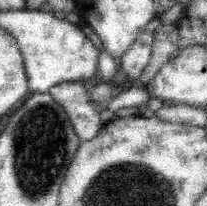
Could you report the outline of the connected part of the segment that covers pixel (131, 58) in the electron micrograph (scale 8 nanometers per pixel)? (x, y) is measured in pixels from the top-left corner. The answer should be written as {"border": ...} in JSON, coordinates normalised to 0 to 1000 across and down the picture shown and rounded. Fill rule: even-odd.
{"border":[[[700,146],[671,165],[599,267],[585,267],[575,291],[585,335],[604,345],[614,388],[643,413],[676,403],[691,340],[729,306],[739,194],[744,155]]]}

